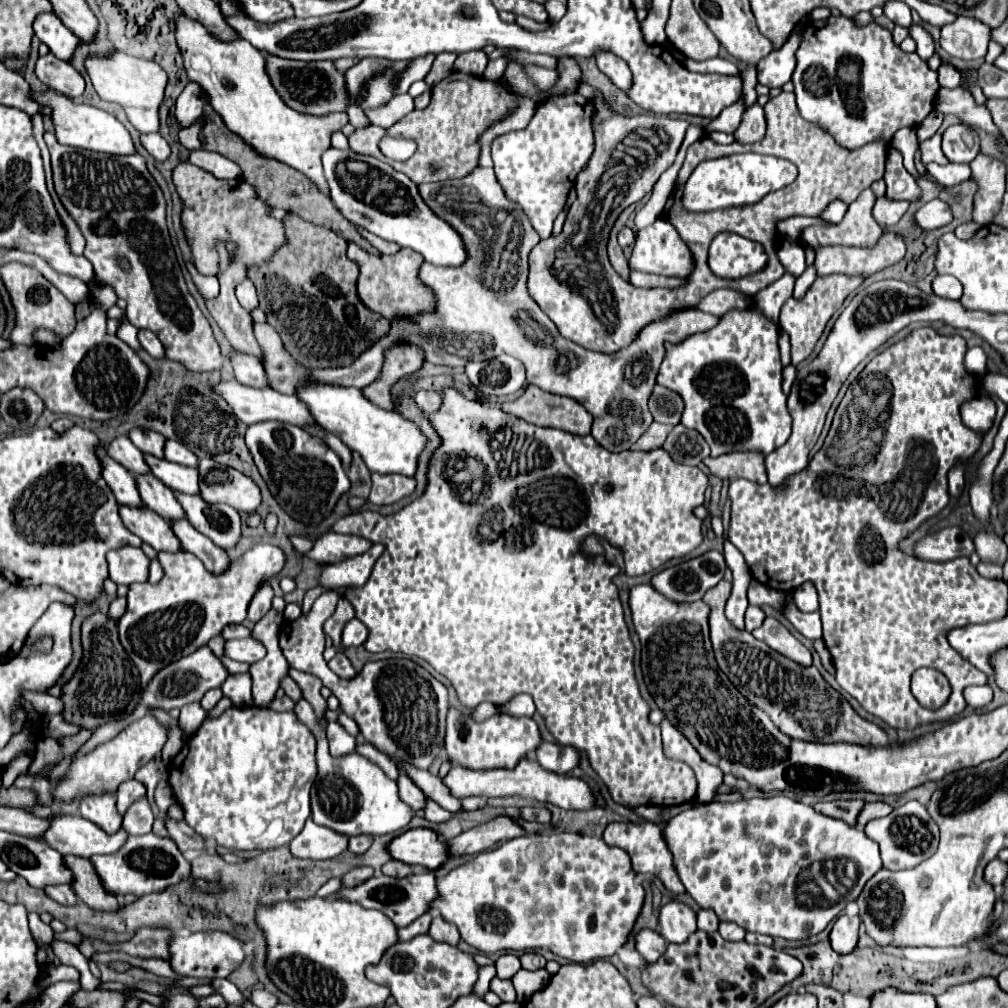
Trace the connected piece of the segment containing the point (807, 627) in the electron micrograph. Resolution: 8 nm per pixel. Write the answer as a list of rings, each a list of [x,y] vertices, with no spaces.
[[[788,594],[788,608],[784,612],[784,616],[790,620],[790,624],[806,638],[810,640],[816,640],[816,638],[822,638],[822,622],[820,622],[820,612],[812,612],[812,614],[804,614],[804,612],[798,612],[792,604],[792,598]]]

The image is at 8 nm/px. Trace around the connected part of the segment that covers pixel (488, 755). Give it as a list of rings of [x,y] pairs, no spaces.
[[[456,708],[448,712],[446,726],[448,758],[452,764],[462,764],[464,768],[516,768],[522,758],[536,752],[542,744],[540,730],[532,718],[514,718],[508,714],[494,714],[484,722],[474,722],[470,714],[460,714]]]

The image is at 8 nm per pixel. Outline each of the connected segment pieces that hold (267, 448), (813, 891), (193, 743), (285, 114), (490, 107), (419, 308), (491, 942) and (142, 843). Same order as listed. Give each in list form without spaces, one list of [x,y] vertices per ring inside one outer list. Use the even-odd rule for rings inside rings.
[[[280,422],[248,426],[246,444],[272,496],[296,522],[318,526],[334,512],[338,500],[350,490],[350,480],[336,452],[328,448],[324,440],[310,436],[298,426]]]
[[[784,794],[738,802],[708,802],[684,810],[664,824],[664,840],[674,856],[674,868],[680,882],[700,908],[712,908],[718,920],[734,922],[746,932],[784,940],[800,940],[822,932],[882,868],[878,844],[864,836],[862,830],[852,828],[842,820],[822,816],[812,806]],[[844,862],[856,866],[856,880],[840,880],[836,866]]]
[[[250,706],[250,708],[228,708],[226,712],[222,712],[218,718],[206,716],[204,724],[186,740],[184,748],[174,756],[172,766],[170,766],[170,788],[176,796],[176,802],[184,808],[184,820],[188,826],[192,826],[200,836],[204,838],[212,838],[218,846],[230,848],[230,850],[270,850],[270,848],[280,848],[286,846],[288,842],[292,842],[292,838],[296,838],[300,834],[300,830],[304,828],[304,822],[310,818],[310,788],[316,780],[316,760],[314,760],[314,752],[316,752],[316,738],[310,732],[310,728],[306,724],[302,724],[298,720],[298,716],[294,712],[276,712],[270,708],[258,708],[258,706]]]
[[[178,16],[176,22],[176,40],[184,58],[186,72],[190,80],[202,84],[204,92],[208,92],[210,106],[222,116],[228,130],[240,136],[244,144],[250,146],[258,156],[266,160],[278,160],[300,170],[320,188],[320,192],[330,196],[328,184],[324,182],[320,156],[332,148],[332,134],[340,132],[348,124],[348,114],[334,112],[332,116],[310,116],[288,108],[264,72],[264,56],[260,50],[252,48],[252,44],[246,40],[232,44],[220,42],[210,36],[204,26],[186,16]]]
[[[454,70],[448,78],[444,78],[440,84],[432,88],[432,100],[424,110],[412,110],[408,116],[404,116],[390,128],[372,126],[368,130],[356,130],[348,138],[348,142],[352,150],[392,164],[396,170],[404,172],[416,184],[438,182],[438,180],[444,180],[444,176],[460,178],[460,176],[466,176],[478,164],[478,152],[480,152],[478,136],[492,122],[502,118],[514,104],[516,104],[514,98],[498,82],[486,82],[478,76],[460,74]],[[384,136],[410,138],[418,144],[418,148],[404,162],[390,160],[382,154],[378,146]]]
[[[350,244],[348,256],[360,264],[360,278],[358,278],[358,298],[364,302],[364,306],[388,322],[394,318],[412,318],[420,314],[432,314],[436,310],[436,296],[432,288],[428,288],[420,278],[420,266],[424,264],[424,258],[418,252],[412,252],[410,248],[400,248],[400,252],[392,256],[372,256],[358,248],[356,244]]]
[[[550,832],[550,834],[542,834],[542,836],[512,838],[494,850],[486,850],[486,852],[474,856],[472,862],[466,862],[458,868],[450,870],[444,878],[438,878],[436,888],[438,888],[438,896],[436,896],[436,900],[430,902],[430,910],[434,914],[438,912],[446,922],[456,924],[462,940],[468,942],[470,946],[474,946],[476,950],[486,952],[486,954],[494,954],[500,950],[528,952],[528,950],[538,950],[538,948],[550,948],[554,954],[558,954],[570,962],[580,962],[580,964],[586,964],[586,962],[596,960],[596,958],[612,956],[626,942],[626,938],[634,926],[634,920],[640,912],[642,900],[644,900],[644,888],[638,882],[636,872],[630,866],[630,858],[624,850],[610,848],[604,844],[602,838],[596,838],[596,836],[582,836],[582,834],[568,834],[568,832]]]
[[[144,834],[144,836],[128,836],[124,846],[112,854],[106,856],[92,856],[94,868],[104,884],[104,888],[112,894],[150,894],[150,892],[162,892],[168,886],[174,886],[178,882],[184,882],[192,876],[190,862],[178,852],[178,846],[172,838],[160,838],[156,834]]]

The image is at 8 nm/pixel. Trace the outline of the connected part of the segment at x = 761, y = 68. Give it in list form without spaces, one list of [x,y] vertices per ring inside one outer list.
[[[794,30],[794,34],[784,44],[784,48],[774,50],[770,52],[768,58],[760,60],[760,64],[756,64],[758,82],[768,88],[782,88],[794,72],[794,66],[796,66],[794,52],[798,50],[800,42],[802,42],[802,32]]]

